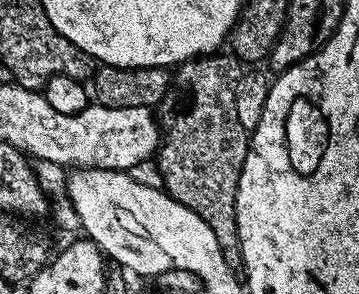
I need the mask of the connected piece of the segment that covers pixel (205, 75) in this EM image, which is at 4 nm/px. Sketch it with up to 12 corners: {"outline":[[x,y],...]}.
{"outline":[[231,52],[179,63],[158,107],[163,189],[241,265],[250,141]]}

